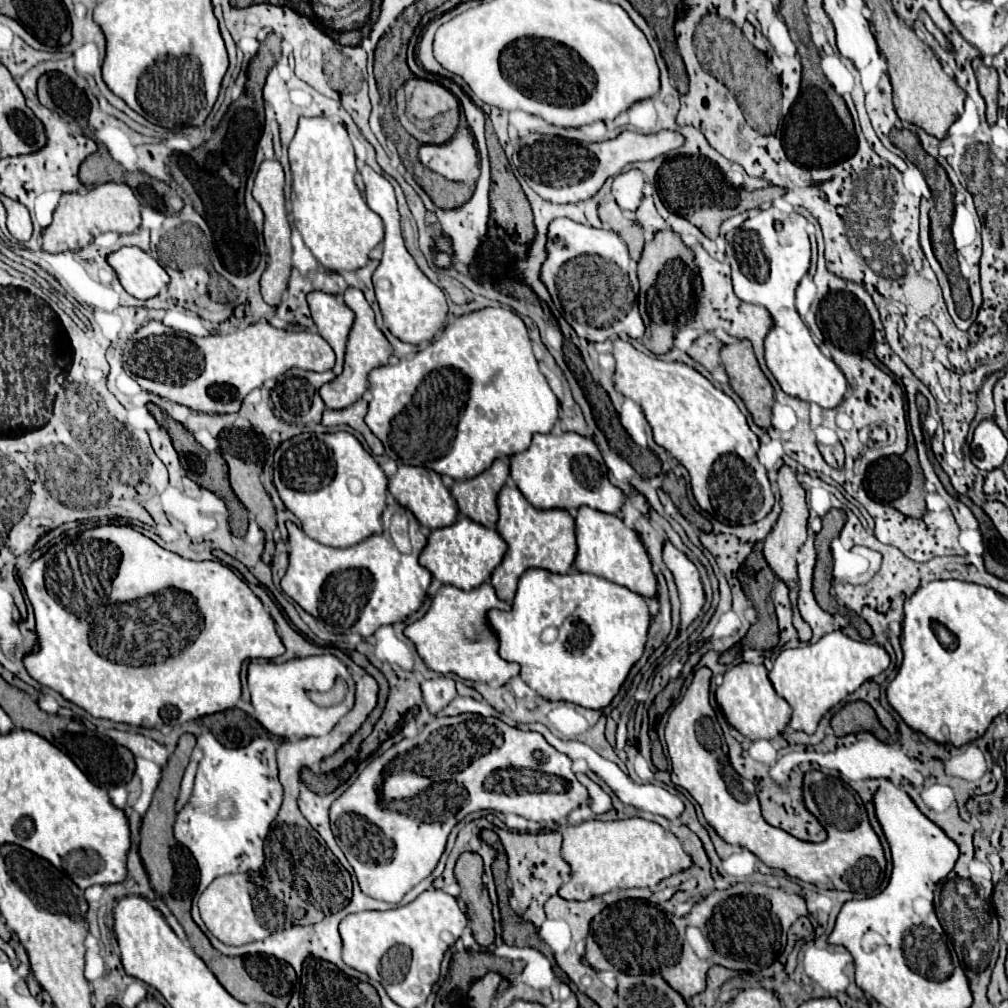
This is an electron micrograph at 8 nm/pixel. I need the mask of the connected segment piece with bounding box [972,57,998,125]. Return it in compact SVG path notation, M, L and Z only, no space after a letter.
M976 57L972 67L976 71L976 79L980 85L980 95L986 101L986 119L990 125L996 123L996 113L998 113L998 73L994 67L984 67L980 63L982 59Z

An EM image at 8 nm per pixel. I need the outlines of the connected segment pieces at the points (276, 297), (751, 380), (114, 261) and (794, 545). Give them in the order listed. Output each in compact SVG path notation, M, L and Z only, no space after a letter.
M264 161L258 169L256 181L254 181L254 191L252 191L256 203L264 211L264 243L268 249L268 267L262 273L260 279L260 291L262 297L268 305L278 305L282 301L282 293L286 291L288 277L292 271L292 245L290 245L290 225L288 225L288 215L284 207L284 171L278 161Z
M736 341L720 351L722 365L730 377L730 385L744 401L748 413L758 427L770 427L770 407L774 403L774 389L762 373L750 341Z
M120 247L108 255L108 265L116 271L122 287L142 301L158 295L170 281L160 263L138 247Z
M782 465L778 471L778 489L780 489L780 517L774 525L774 529L768 533L764 541L764 557L770 565L770 569L788 585L788 589L794 593L798 591L798 575L796 575L796 553L806 543L806 521L808 521L808 507L804 501L804 489L796 479L796 473Z

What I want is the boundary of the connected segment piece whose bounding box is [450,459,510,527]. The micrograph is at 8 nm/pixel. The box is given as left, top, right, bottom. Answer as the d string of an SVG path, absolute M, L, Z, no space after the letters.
M496 459L478 477L470 481L454 481L450 491L460 513L484 527L494 527L498 521L496 497L508 479L508 473L508 459Z

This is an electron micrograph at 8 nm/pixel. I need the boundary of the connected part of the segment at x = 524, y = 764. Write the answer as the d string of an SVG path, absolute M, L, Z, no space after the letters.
M462 713L462 715L456 715L456 717L436 717L414 739L402 739L400 743L396 743L394 747L390 747L384 755L376 757L358 775L358 779L334 801L334 805L330 807L332 831L334 831L336 839L338 839L340 849L344 851L346 859L350 861L350 865L352 865L356 877L358 877L358 883L360 883L362 893L366 893L368 897L380 899L380 901L398 903L404 897L404 893L408 893L414 885L418 885L422 879L426 879L434 871L434 867L438 865L438 859L444 853L446 839L448 839L452 827L460 819L464 819L468 813L486 809L486 811L500 811L504 815L516 813L516 815L520 815L524 819L532 819L532 821L558 821L560 817L564 817L566 813L570 813L574 807L578 807L582 803L588 803L588 791L576 781L576 777L574 777L574 773L572 773L570 767L572 767L570 757L566 757L564 753L558 753L552 745L548 745L548 741L540 733L522 731L522 729L516 729L516 727L506 725L504 721L500 721L496 717L486 717L484 719L482 715L474 715L474 713Z

